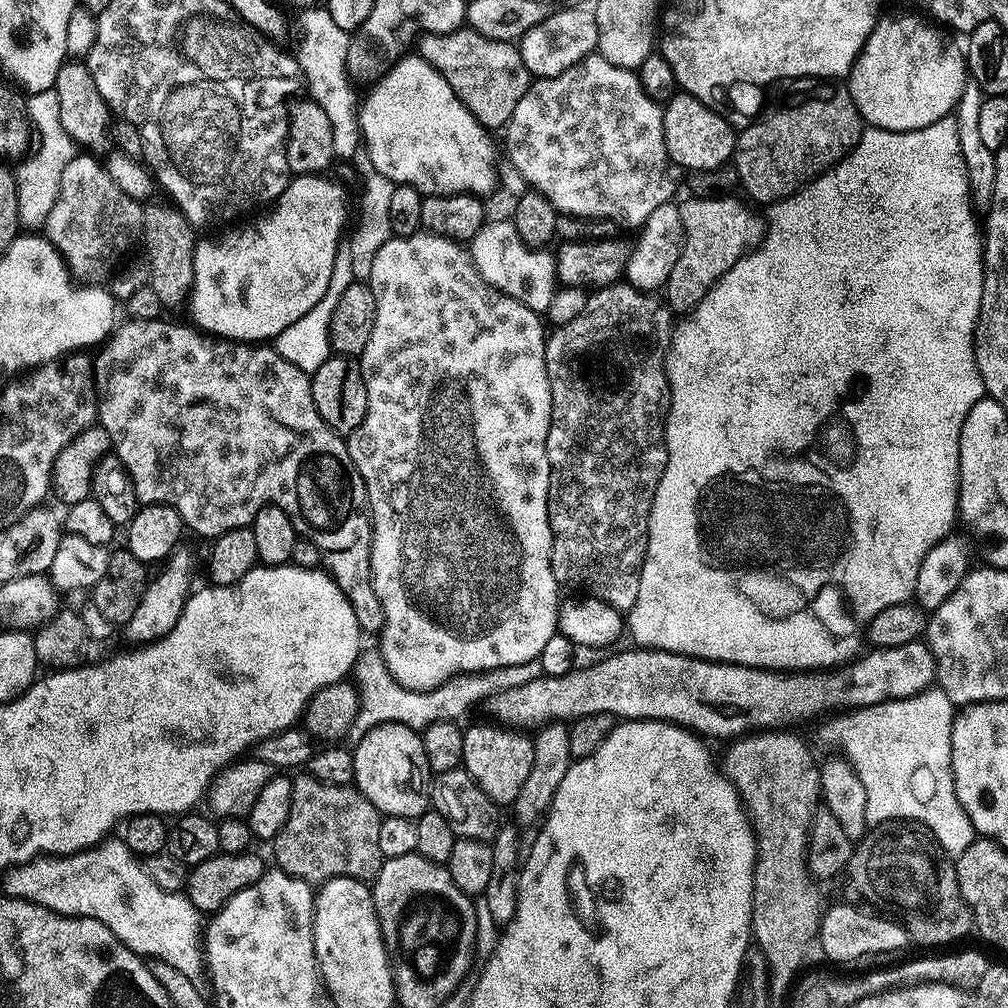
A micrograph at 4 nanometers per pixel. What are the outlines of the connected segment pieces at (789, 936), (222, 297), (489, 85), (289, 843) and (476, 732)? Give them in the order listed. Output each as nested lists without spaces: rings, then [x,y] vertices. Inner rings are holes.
[[[769,730],[741,736],[725,747],[728,749],[724,752],[724,764],[722,760],[722,771],[740,795],[740,803],[744,805],[752,833],[756,835],[756,868],[752,872],[752,938],[755,947],[762,950],[768,963],[768,991],[773,997],[789,995],[797,979],[796,971],[799,970],[808,947],[811,944],[813,947],[817,939],[822,915],[817,881],[808,871],[808,835],[812,830],[816,809],[822,800],[821,765],[818,760],[816,764],[811,750],[792,732],[795,731]]]
[[[293,175],[289,179],[286,190],[276,199],[275,204],[271,205],[270,210],[265,211],[257,224],[248,224],[244,229],[236,228],[233,232],[228,232],[225,236],[220,236],[217,240],[201,239],[196,246],[194,254],[194,282],[190,293],[190,305],[192,304],[192,320],[201,333],[213,338],[223,338],[233,342],[272,342],[279,336],[286,326],[298,322],[302,314],[306,314],[326,294],[330,286],[330,278],[334,274],[334,258],[342,246],[340,235],[344,232],[344,227],[348,224],[348,196],[344,193],[344,188],[340,184],[335,184],[332,180],[327,180],[327,175]]]
[[[467,26],[437,36],[421,35],[418,54],[432,64],[446,82],[450,82],[450,90],[454,90],[464,111],[472,114],[481,126],[489,130],[503,129],[507,125],[514,114],[514,106],[522,102],[522,94],[526,94],[530,83],[526,62],[522,62],[522,54],[515,43],[486,38]]]
[[[301,774],[297,780],[291,781],[290,812],[286,814],[286,826],[278,830],[270,848],[276,855],[275,867],[281,872],[290,874],[299,880],[306,880],[313,886],[319,886],[325,880],[371,881],[380,872],[385,858],[378,847],[378,826],[382,814],[355,786],[330,786],[326,782],[318,782],[318,778]]]
[[[496,722],[488,723],[492,724],[476,724],[473,728],[470,726],[464,728],[464,741],[462,742],[464,762],[462,767],[472,775],[474,782],[478,782],[478,786],[482,786],[482,790],[486,790],[488,797],[497,806],[505,806],[504,804],[512,806],[515,805],[518,794],[522,790],[522,782],[526,782],[526,777],[530,774],[530,765],[534,762],[533,737],[511,726],[501,726]]]

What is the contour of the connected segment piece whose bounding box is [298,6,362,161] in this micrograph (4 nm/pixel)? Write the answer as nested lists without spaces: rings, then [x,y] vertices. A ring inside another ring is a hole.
[[[327,7],[308,8],[300,16],[300,74],[306,85],[307,95],[326,112],[330,118],[334,136],[334,152],[341,160],[351,161],[361,151],[360,117],[358,115],[358,96],[352,93],[353,81],[348,74],[346,54],[350,33],[342,30],[330,18]]]

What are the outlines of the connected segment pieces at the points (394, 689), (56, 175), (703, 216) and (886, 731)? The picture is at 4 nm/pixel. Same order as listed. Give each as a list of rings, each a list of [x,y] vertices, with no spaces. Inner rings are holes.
[[[361,651],[354,660],[354,683],[360,694],[360,709],[354,718],[347,734],[349,741],[361,740],[374,726],[379,724],[401,724],[422,730],[439,720],[459,721],[475,704],[486,702],[494,694],[514,690],[518,686],[526,686],[530,682],[539,680],[539,659],[522,662],[518,666],[502,666],[489,672],[464,672],[461,676],[454,676],[437,688],[425,692],[410,690],[402,686],[392,675],[379,651]],[[356,676],[356,677],[355,677]]]
[[[45,90],[33,92],[27,97],[29,121],[34,125],[34,136],[40,139],[40,145],[29,151],[19,161],[20,168],[15,169],[18,186],[18,214],[20,223],[25,229],[36,230],[47,220],[50,210],[54,210],[54,202],[58,198],[58,190],[62,182],[62,174],[66,166],[78,155],[78,145],[66,134],[65,121],[62,119],[62,108],[58,104],[55,91]]]
[[[735,195],[688,198],[680,204],[684,241],[678,262],[674,262],[674,270],[670,270],[670,278],[662,289],[673,313],[687,314],[701,304],[702,298],[706,298],[706,294],[719,285],[722,274],[726,274],[730,266],[741,263],[744,253],[765,239],[765,217],[761,213],[759,216],[755,207],[747,208],[736,199]]]
[[[939,686],[933,687],[927,692],[920,692],[916,696],[911,696],[905,700],[888,700],[885,704],[875,704],[874,706],[848,710],[843,714],[833,715],[832,718],[833,720],[824,728],[824,736],[830,743],[844,748],[844,753],[842,753],[843,759],[851,764],[852,769],[856,771],[856,777],[862,782],[862,786],[866,790],[866,818],[869,825],[883,826],[889,822],[915,822],[921,824],[923,828],[928,828],[932,831],[932,837],[934,837],[936,843],[952,858],[960,856],[966,850],[966,846],[970,846],[973,840],[977,839],[977,830],[970,822],[962,802],[958,802],[958,794],[954,790],[954,778],[952,777],[952,722],[954,719],[954,706],[950,702],[950,698],[946,698],[946,694]]]

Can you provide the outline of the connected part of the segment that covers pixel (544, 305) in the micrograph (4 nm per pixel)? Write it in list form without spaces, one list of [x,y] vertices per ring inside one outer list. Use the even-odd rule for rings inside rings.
[[[489,219],[474,234],[470,242],[470,255],[480,279],[502,294],[522,302],[537,314],[547,313],[551,300],[558,291],[558,264],[548,252],[533,246],[518,234],[515,223],[508,220]]]

